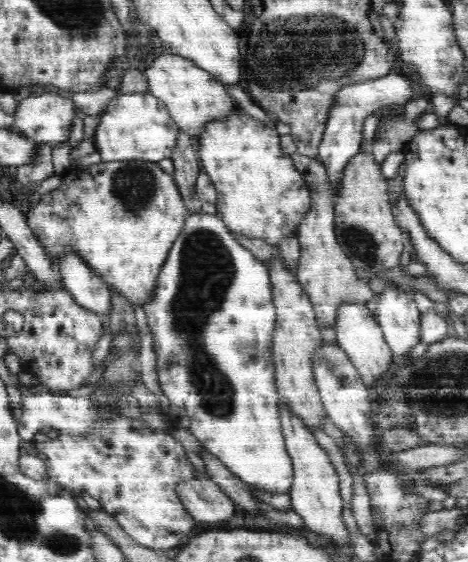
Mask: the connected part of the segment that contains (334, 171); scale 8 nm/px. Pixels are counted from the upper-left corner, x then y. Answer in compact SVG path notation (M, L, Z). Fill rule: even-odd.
M402 71L388 73L380 78L340 88L336 100L334 100L330 116L328 116L328 122L326 122L326 128L324 128L318 156L316 157L325 165L328 177L330 177L330 183L334 187L334 200L337 198L337 186L340 178L342 178L344 168L352 158L356 157L356 154L361 152L363 125L366 118L375 111L384 108L404 106L410 100L416 98L414 88L418 87L415 87L412 83L412 77Z

